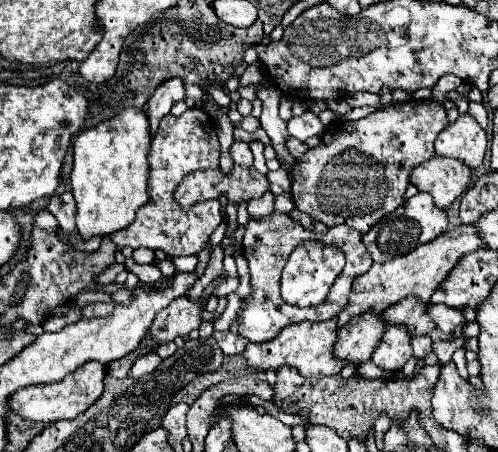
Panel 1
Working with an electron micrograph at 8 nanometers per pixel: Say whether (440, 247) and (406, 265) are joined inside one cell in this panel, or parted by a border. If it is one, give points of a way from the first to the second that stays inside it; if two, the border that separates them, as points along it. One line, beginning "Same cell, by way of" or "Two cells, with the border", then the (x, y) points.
Same cell, by way of (422, 261)

